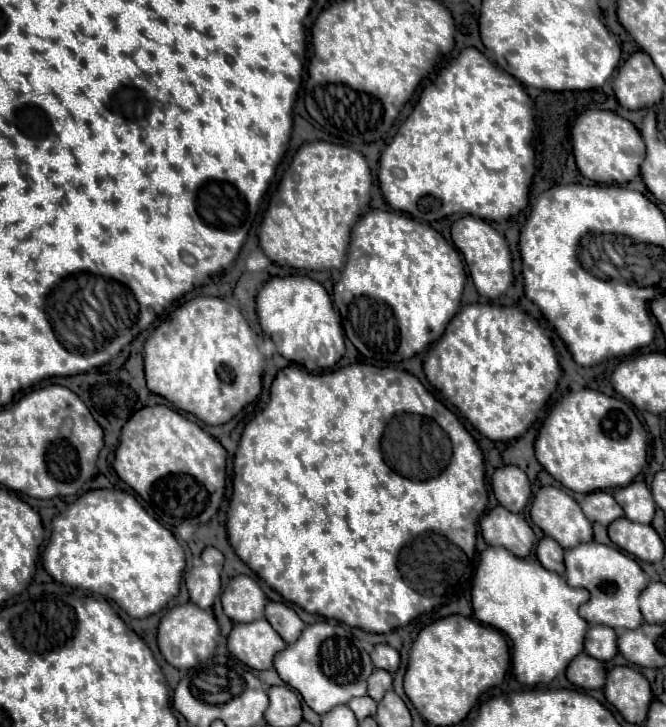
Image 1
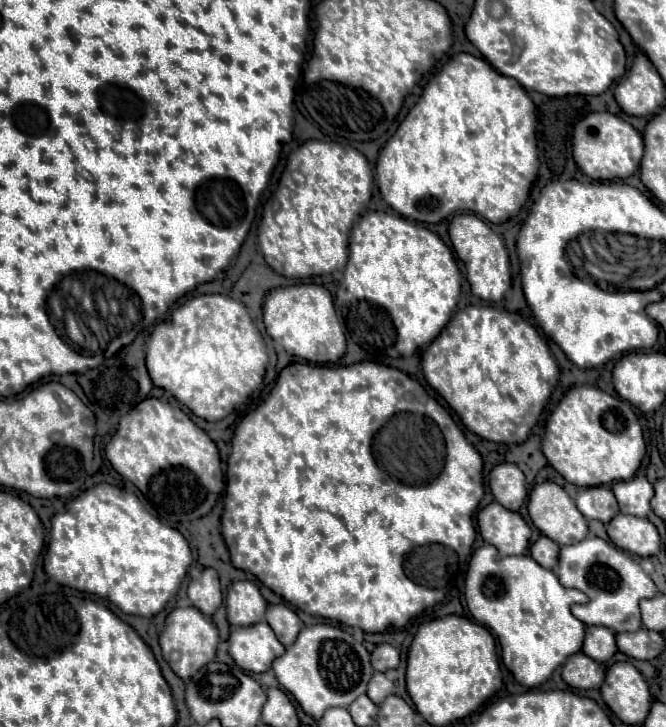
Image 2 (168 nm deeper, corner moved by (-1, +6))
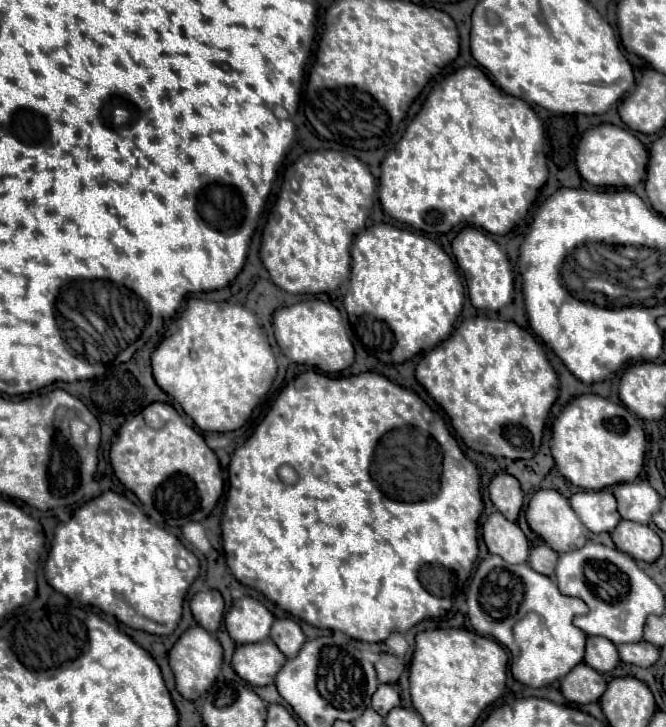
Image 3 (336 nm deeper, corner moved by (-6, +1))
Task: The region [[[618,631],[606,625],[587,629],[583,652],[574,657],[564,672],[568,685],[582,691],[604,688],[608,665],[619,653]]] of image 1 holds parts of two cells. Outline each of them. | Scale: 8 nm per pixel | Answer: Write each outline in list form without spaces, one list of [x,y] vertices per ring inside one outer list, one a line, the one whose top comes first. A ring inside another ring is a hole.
[[[591,625],[586,632],[583,652],[600,662],[610,664],[612,658],[619,653],[617,636],[618,631],[612,627]]]
[[[582,652],[569,663],[563,677],[568,677],[568,685],[574,689],[594,690],[604,688],[607,670],[607,663]]]

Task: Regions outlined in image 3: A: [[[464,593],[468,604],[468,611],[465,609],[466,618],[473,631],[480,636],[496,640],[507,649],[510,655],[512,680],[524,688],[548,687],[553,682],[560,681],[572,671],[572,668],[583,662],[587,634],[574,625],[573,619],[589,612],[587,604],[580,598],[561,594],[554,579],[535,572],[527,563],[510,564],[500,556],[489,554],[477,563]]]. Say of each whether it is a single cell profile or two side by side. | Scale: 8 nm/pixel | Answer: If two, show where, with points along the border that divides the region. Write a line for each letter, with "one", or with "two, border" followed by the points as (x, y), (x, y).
A: one

